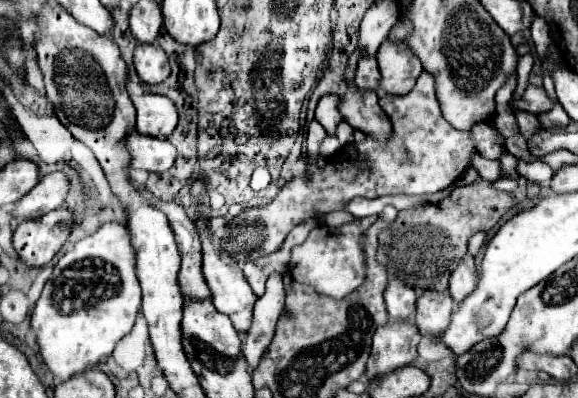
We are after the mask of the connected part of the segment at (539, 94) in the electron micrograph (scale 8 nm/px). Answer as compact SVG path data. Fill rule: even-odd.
M528 85L522 93L520 99L512 99L510 101L512 109L520 109L520 111L528 111L528 113L540 113L540 111L550 111L552 109L552 101L546 97L544 89Z

